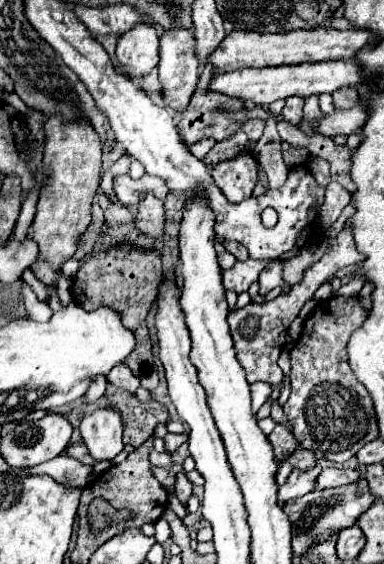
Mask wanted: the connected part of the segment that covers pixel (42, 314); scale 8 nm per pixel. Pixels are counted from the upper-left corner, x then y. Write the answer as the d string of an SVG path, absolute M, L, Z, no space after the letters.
M21 282L23 286L23 300L25 300L25 308L27 308L27 314L33 318L33 320L39 320L39 322L47 322L51 318L51 308L47 302L41 302L35 292L29 288L27 282Z

